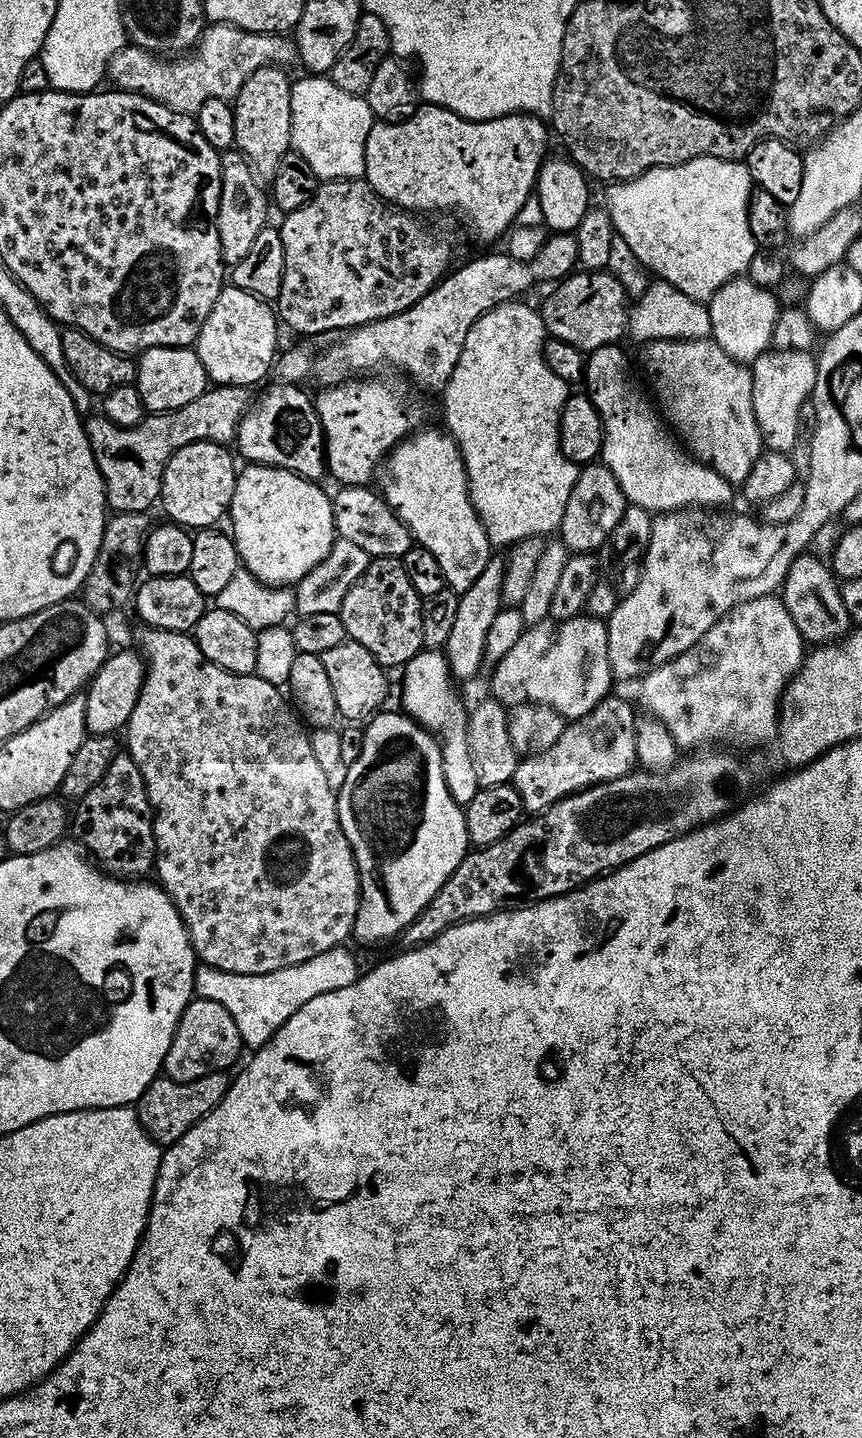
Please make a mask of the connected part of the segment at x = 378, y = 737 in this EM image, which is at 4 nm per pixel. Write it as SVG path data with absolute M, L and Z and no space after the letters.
M377 715L363 729L360 757L346 768L344 785L338 788L340 825L360 871L362 903L354 936L364 944L403 937L404 931L460 871L460 863L470 852L465 809L450 794L444 773L428 771L417 744L422 735L421 725L403 715L384 715Z

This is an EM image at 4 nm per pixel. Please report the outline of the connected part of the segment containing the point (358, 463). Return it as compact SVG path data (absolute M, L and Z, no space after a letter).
M355 378L336 387L324 388L321 396L314 400L314 409L320 416L327 440L327 467L344 486L371 485L380 465L396 451L397 446L425 427L428 408L414 393L408 392L406 385L387 384L384 380L374 379L378 378Z

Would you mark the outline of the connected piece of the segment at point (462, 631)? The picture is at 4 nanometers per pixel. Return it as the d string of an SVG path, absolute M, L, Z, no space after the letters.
M493 557L486 572L459 599L461 602L456 612L454 624L450 626L449 638L446 642L449 668L452 669L453 679L457 683L472 681L479 674L481 666L484 666L486 638L489 636L494 619L504 608L501 594L505 580L505 566L506 562L503 557Z

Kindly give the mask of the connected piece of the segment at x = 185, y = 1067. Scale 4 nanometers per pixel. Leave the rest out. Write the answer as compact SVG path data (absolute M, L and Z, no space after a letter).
M202 999L189 1003L188 1011L184 1012L164 1059L163 1075L179 1084L189 1084L212 1072L227 1071L227 1067L241 1055L236 1049L237 1032L238 1026L235 1026L225 1007Z

